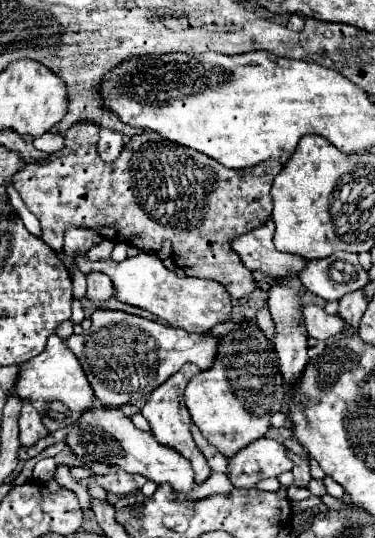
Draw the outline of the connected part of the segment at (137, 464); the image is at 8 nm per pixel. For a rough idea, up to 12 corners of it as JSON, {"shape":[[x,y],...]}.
{"shape":[[93,404],[67,428],[83,462],[119,466],[183,496],[193,470],[135,428],[119,408]]}

